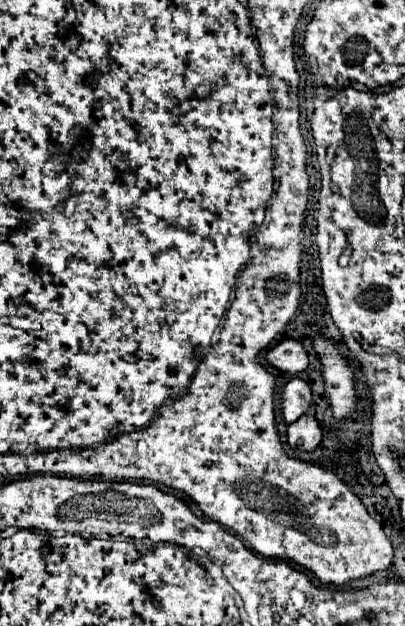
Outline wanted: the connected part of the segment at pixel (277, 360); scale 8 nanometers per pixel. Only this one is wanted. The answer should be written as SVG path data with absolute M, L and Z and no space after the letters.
M283 339L281 343L277 343L275 347L271 347L267 351L265 359L275 369L279 369L283 373L291 373L291 375L305 371L309 365L309 359L307 359L303 345L295 339Z

